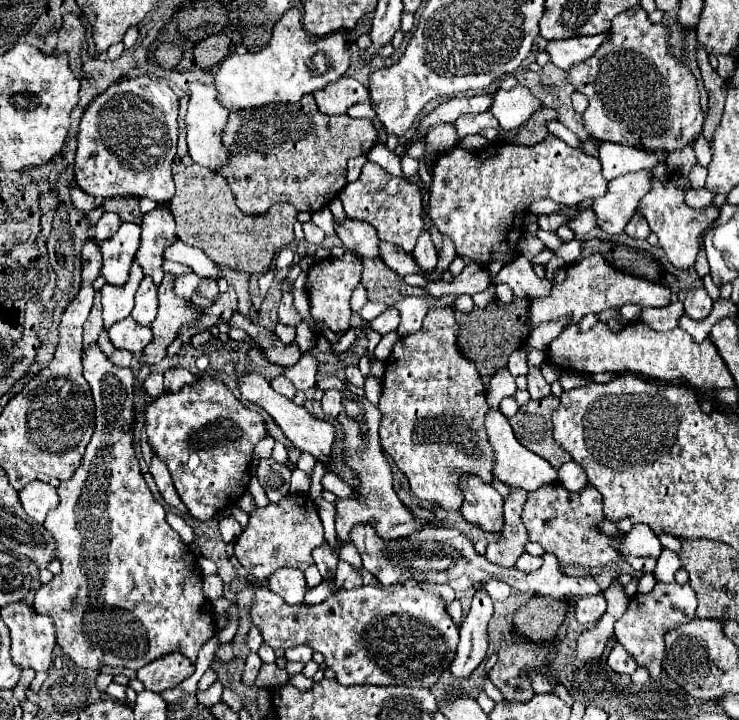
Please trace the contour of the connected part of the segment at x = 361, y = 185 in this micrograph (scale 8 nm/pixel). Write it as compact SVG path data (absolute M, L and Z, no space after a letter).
M366 163L362 167L360 179L354 183L348 183L342 193L342 205L348 217L366 221L376 227L380 241L390 241L404 249L406 253L414 251L416 239L424 233L424 221L422 221L422 197L418 187L408 183L402 177L390 175L386 169L382 169L378 163Z

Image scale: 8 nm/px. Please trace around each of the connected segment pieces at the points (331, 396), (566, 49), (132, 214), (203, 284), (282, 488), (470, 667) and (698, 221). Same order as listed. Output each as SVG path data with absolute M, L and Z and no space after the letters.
M328 389L322 397L322 411L334 417L344 429L342 441L342 461L346 467L358 473L358 487L354 489L354 497L350 499L336 499L336 535L342 543L350 543L350 531L354 525L360 523L376 523L378 535L386 541L390 539L404 539L416 533L420 527L428 523L424 517L416 517L396 495L392 487L392 469L384 457L380 437L378 437L378 423L380 411L366 399L358 397L350 391L336 391Z
M606 33L598 35L598 37L572 37L572 39L558 39L558 41L550 41L546 45L546 53L550 55L550 61L560 67L560 69L570 69L570 65L574 65L576 61L586 61L586 57L590 57L598 45L606 41Z
M116 197L116 199L104 199L102 203L104 211L114 211L120 215L122 221L134 221L140 223L140 209L138 209L138 199L124 199L124 197Z
M205 278L203 281L200 281L200 285L196 287L196 293L198 295L202 295L202 297L206 297L206 299L216 299L216 296L219 294L219 290L217 288L217 284L213 284L210 279Z
M272 457L260 459L256 477L260 485L264 487L270 503L278 503L282 497L290 493L290 469Z
M482 589L476 591L472 607L460 625L460 643L456 659L450 665L450 673L458 679L470 677L470 673L484 661L488 653L488 621L492 617L492 603Z
M668 173L668 177L664 181L660 181L658 177L650 179L650 191L644 195L644 199L638 205L638 213L648 221L648 227L654 235L658 235L660 239L660 247L664 249L668 261L674 265L674 269L678 271L686 271L692 269L700 251L700 235L704 233L704 229L716 221L720 209L716 205L708 205L704 209L692 209L686 205L684 201L684 191L678 189L676 185L678 175L676 173Z

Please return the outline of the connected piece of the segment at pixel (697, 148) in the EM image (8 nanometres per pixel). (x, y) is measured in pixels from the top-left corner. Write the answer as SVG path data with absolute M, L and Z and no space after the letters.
M698 135L698 137L694 139L692 149L694 149L696 159L700 161L700 165L708 167L708 163L710 163L710 143L704 139L704 135Z

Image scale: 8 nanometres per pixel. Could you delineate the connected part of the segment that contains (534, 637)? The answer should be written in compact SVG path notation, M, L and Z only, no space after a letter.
M536 595L528 599L514 613L512 629L520 637L528 637L534 643L554 639L558 627L564 621L566 609L568 609L566 599L552 599L552 597Z

